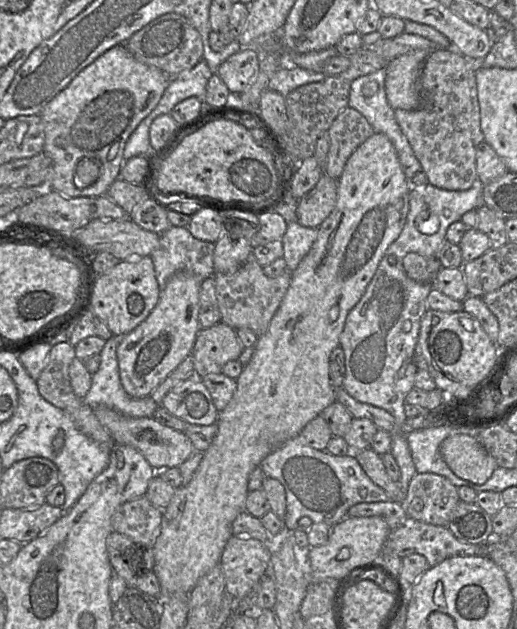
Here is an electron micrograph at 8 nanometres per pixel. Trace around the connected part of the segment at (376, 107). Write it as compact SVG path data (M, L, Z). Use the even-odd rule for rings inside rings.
M386 68L355 79L350 86L348 107L361 113L373 128L374 133L385 134L393 144L403 172L410 182L421 171L421 165L401 131L385 92ZM370 81L378 84L378 91L370 98L362 94L362 88Z

